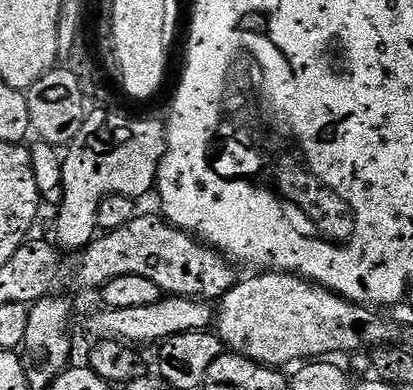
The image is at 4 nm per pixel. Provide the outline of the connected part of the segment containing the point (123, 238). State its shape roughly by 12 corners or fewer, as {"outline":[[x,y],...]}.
{"outline":[[158,214],[91,240],[83,286],[156,282],[166,296],[218,302],[235,265]]}

